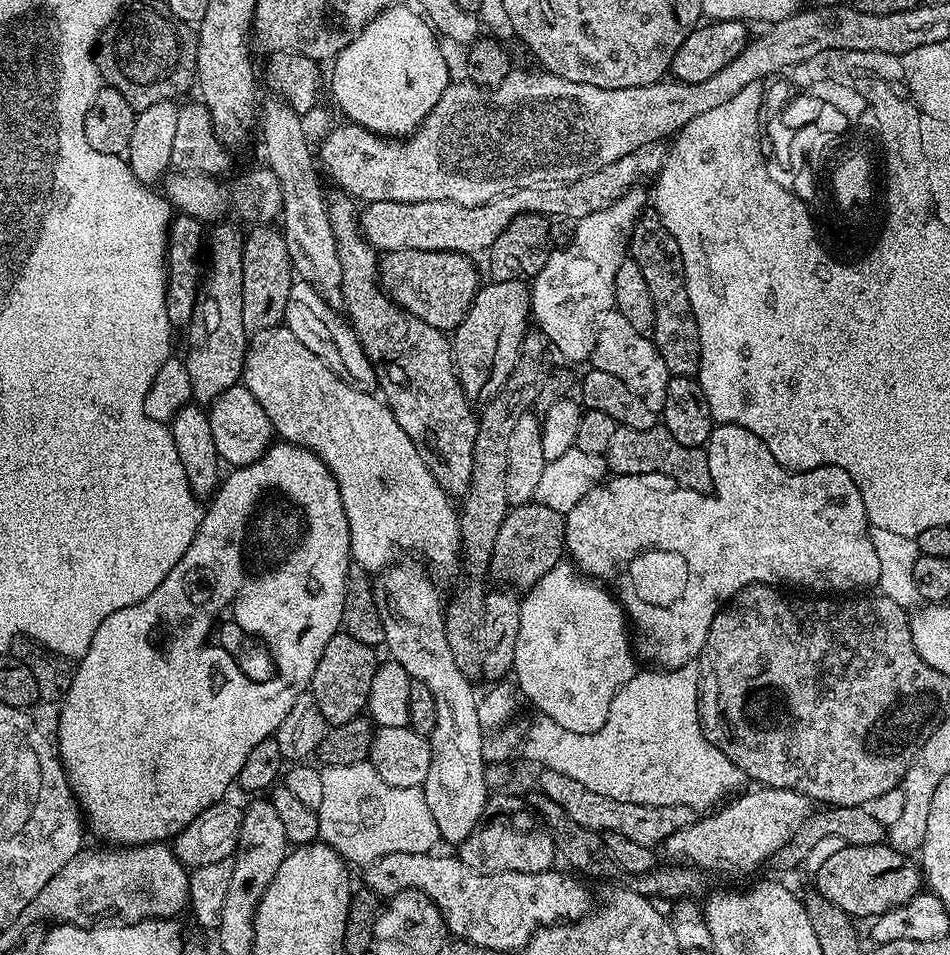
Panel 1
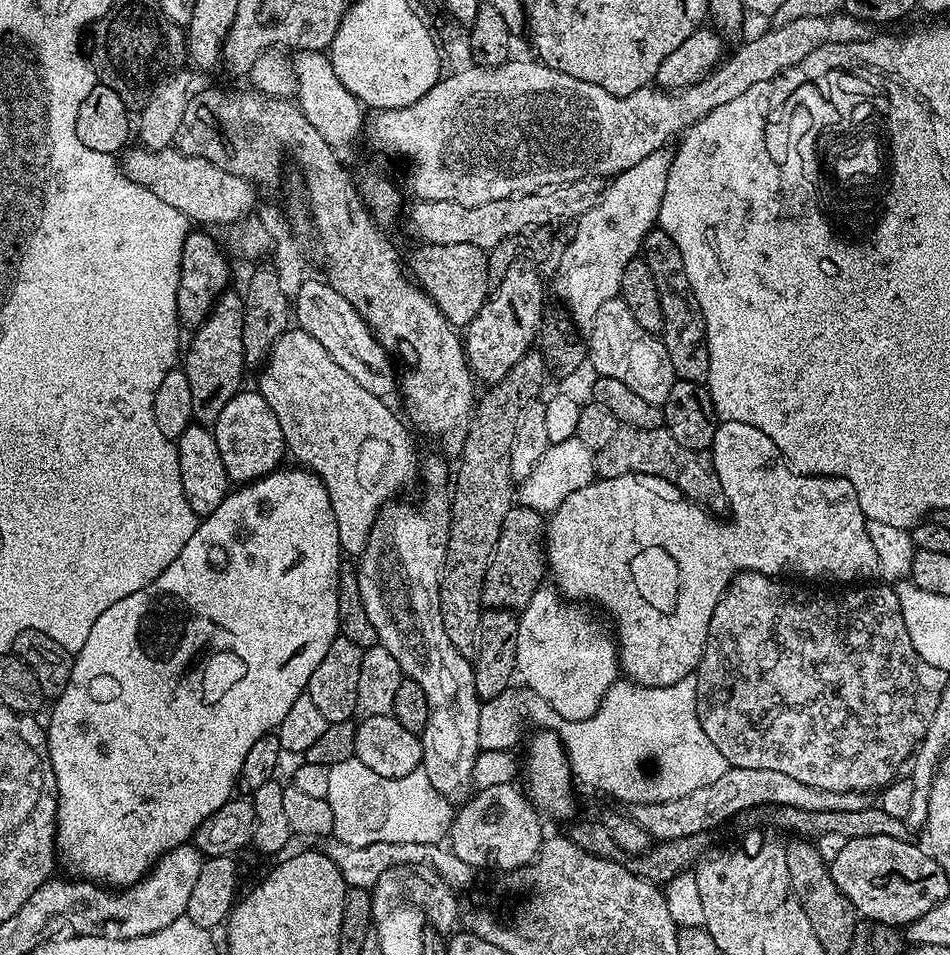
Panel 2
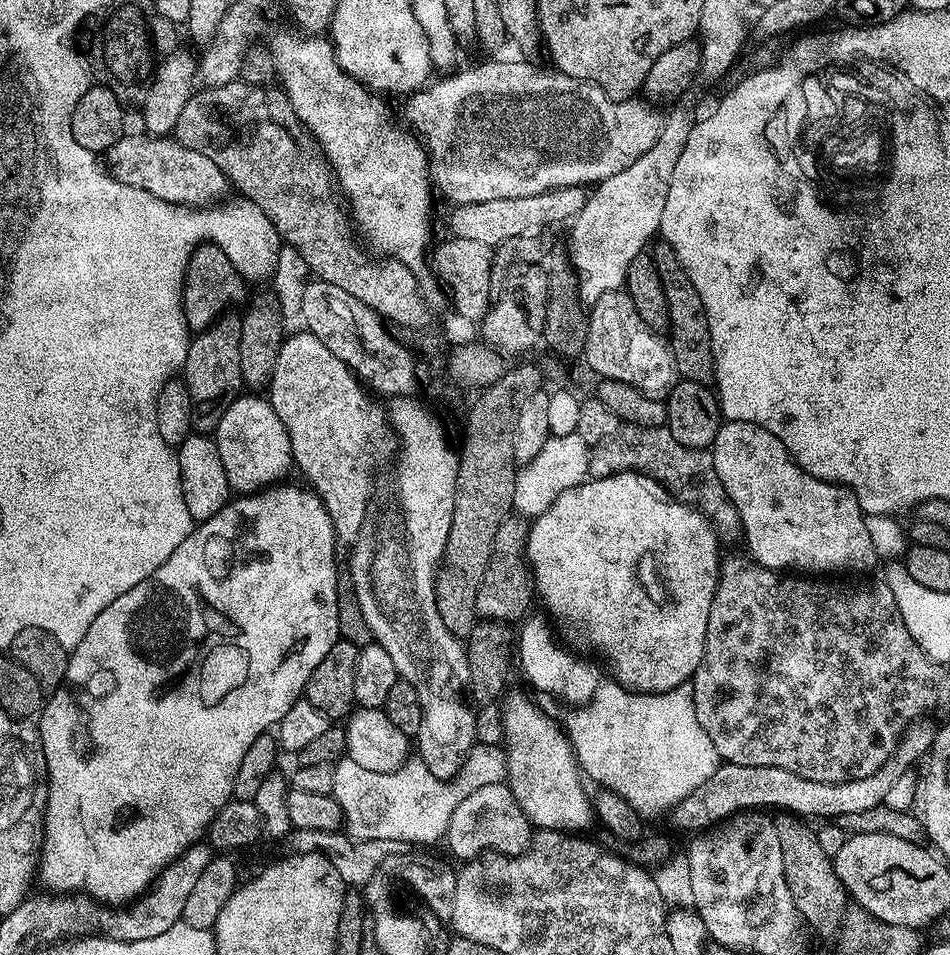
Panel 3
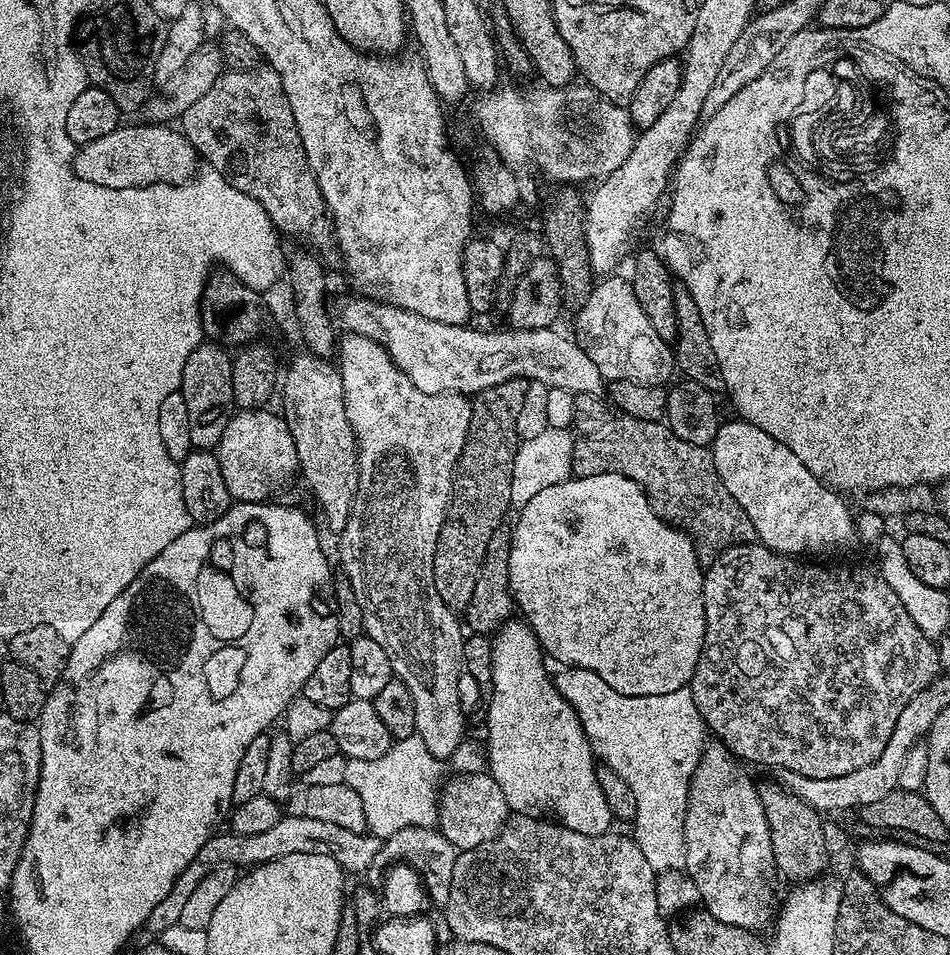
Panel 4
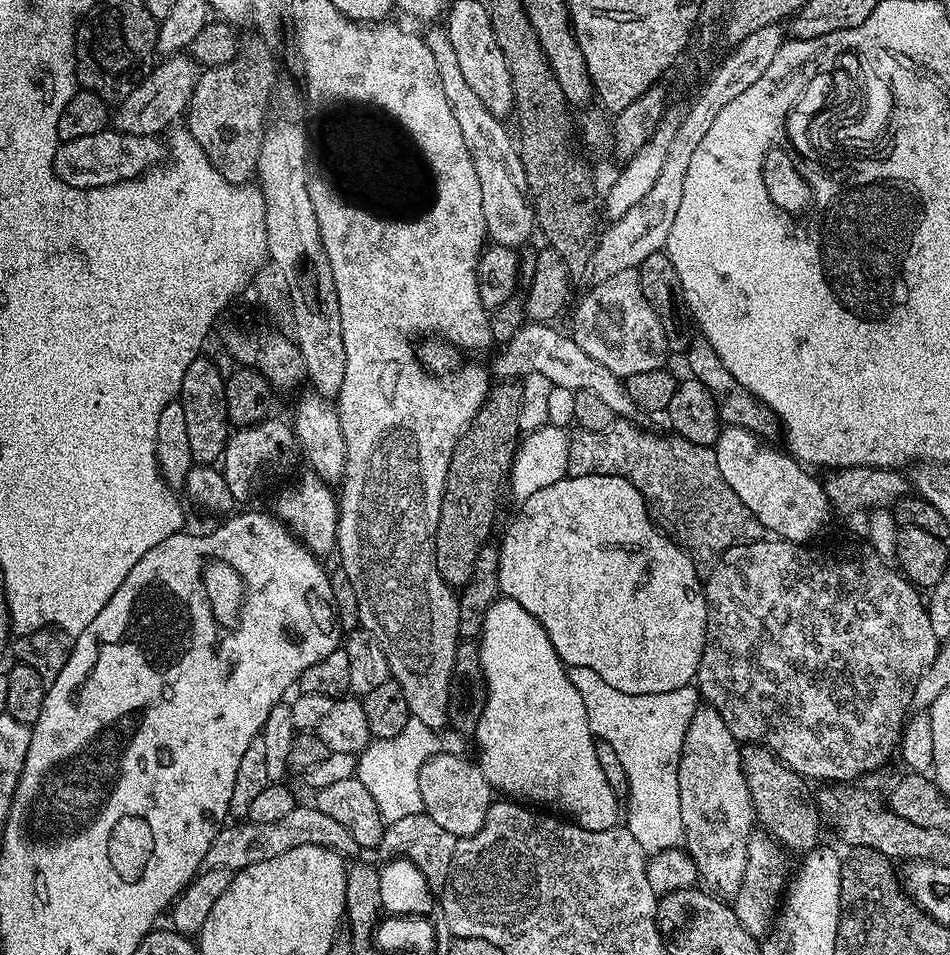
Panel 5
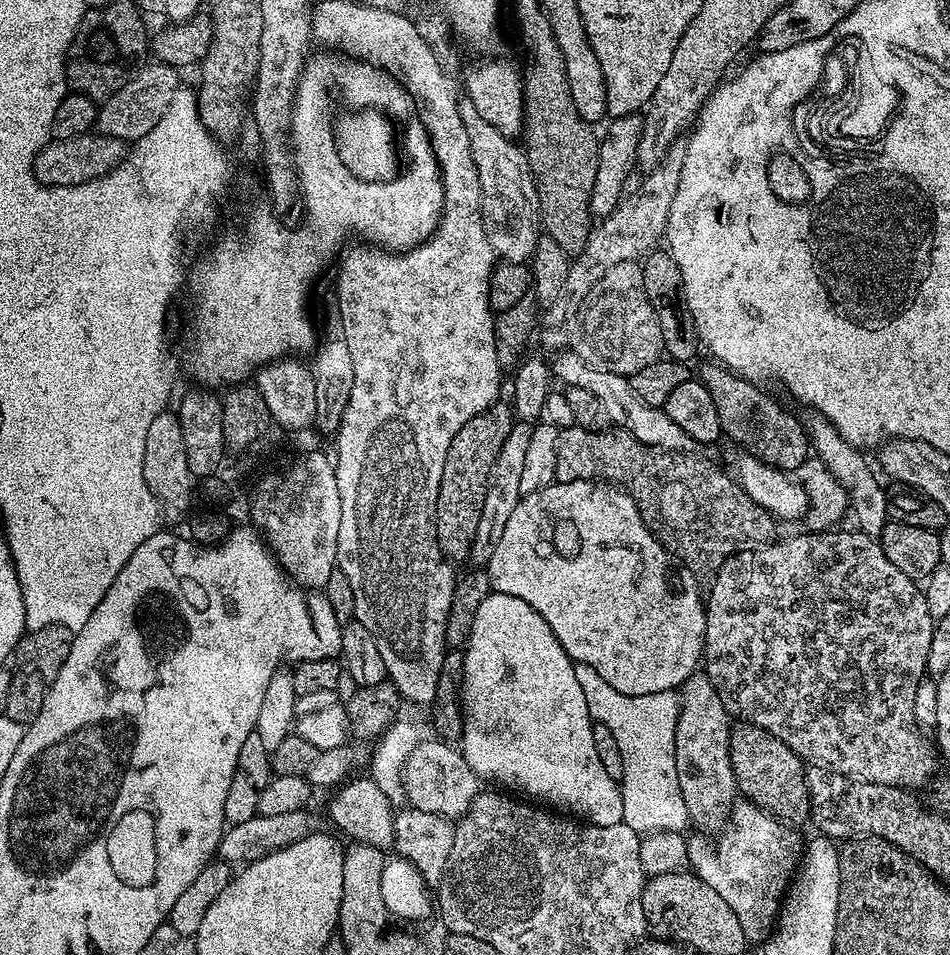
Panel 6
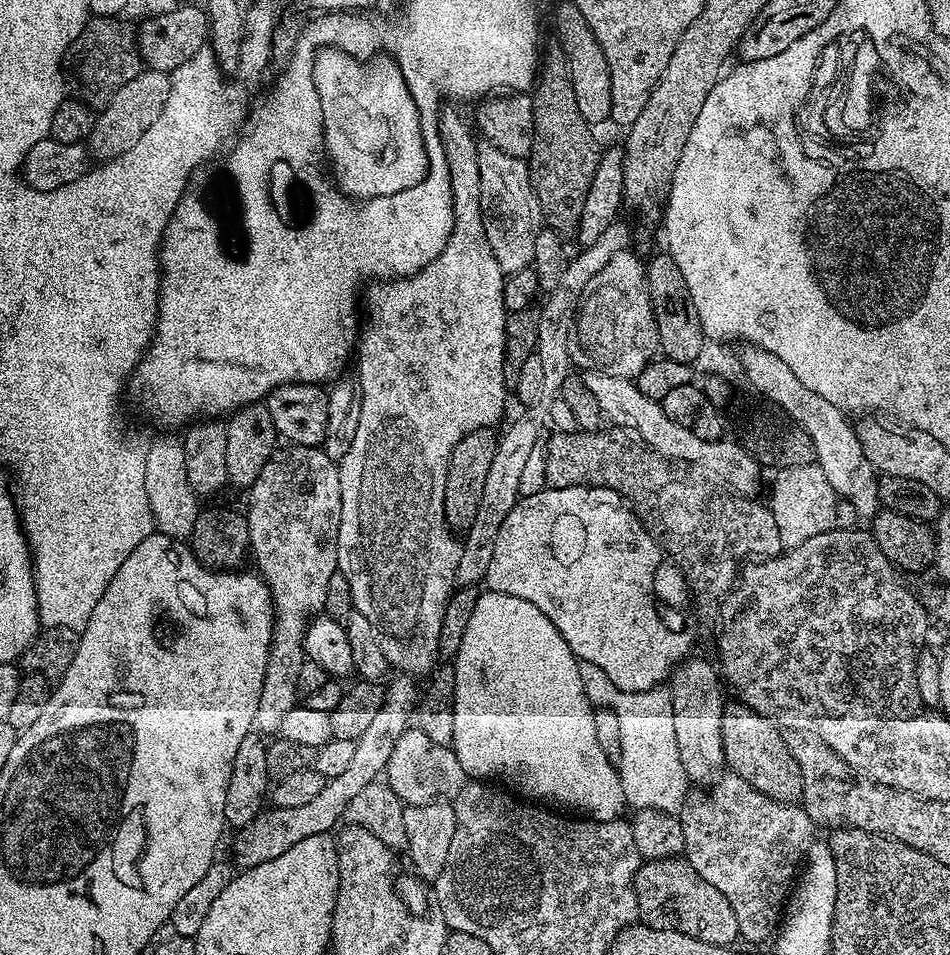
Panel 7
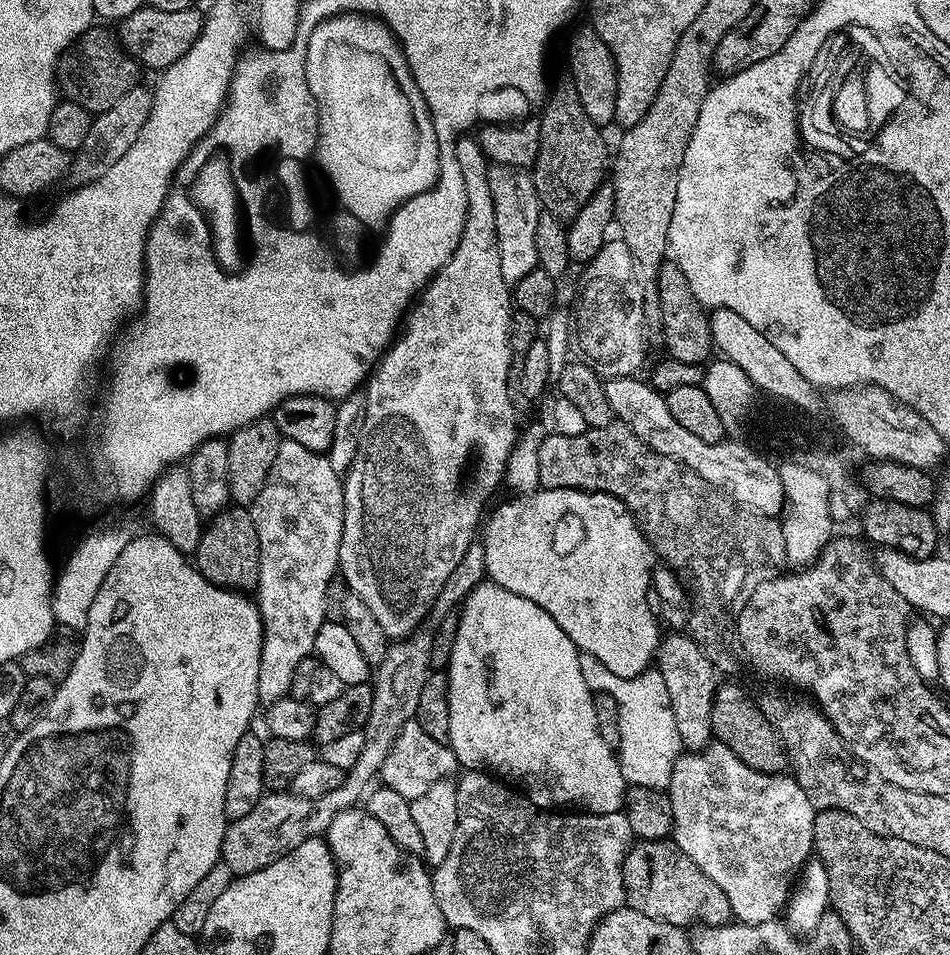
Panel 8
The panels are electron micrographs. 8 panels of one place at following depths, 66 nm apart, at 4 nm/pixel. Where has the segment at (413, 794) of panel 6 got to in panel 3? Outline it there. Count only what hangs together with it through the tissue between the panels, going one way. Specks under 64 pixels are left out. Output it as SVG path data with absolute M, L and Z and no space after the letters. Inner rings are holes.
M507 783L487 784L458 802L454 814L450 814L446 845L460 862L467 862L475 856L481 856L483 852L493 850L505 856L523 852L532 843L533 835L533 825L529 824L526 814L522 814Z

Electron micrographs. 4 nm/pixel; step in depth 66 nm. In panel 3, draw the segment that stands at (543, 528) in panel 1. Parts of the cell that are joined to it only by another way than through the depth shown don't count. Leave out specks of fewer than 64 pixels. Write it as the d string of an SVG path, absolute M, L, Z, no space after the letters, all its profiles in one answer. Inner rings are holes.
M518 518L503 520L491 547L483 580L475 599L476 615L481 621L511 623L525 617L533 597L532 583L526 563L527 525Z

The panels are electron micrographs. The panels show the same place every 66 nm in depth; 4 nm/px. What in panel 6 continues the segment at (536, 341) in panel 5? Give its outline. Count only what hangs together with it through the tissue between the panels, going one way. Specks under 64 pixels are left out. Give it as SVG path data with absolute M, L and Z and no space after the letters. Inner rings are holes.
M571 350L559 351L555 356L557 357L550 362L553 377L559 383L562 381L562 384L567 387L590 390L590 394L594 394L594 398L598 398L605 417L607 417L611 423L613 420L613 422L616 423L613 425L615 425L617 429L634 434L634 438L638 438L638 442L642 442L648 448L656 449L660 452L693 451L694 445L690 434L686 434L686 430L681 430L681 428L664 413L663 408L651 408L646 402L642 402L642 398L638 398L638 394L634 394L628 377L610 374L606 370L591 368L586 361L579 358L576 352Z

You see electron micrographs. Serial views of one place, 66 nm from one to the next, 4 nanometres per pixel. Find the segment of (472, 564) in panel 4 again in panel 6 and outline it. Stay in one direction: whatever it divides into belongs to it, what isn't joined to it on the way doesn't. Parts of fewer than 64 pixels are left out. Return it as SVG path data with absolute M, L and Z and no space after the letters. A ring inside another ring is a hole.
M497 402L482 414L470 418L450 442L446 450L446 466L442 466L442 482L438 486L438 506L436 507L436 537L444 559L449 562L467 561L468 551L477 531L485 501L490 470L498 456L502 444L509 437L514 423L512 405Z

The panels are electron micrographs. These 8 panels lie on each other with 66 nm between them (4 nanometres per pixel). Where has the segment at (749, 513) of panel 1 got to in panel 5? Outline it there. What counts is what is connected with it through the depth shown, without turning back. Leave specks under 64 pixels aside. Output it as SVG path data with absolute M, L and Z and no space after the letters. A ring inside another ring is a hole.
M725 427L715 450L720 469L727 474L728 485L751 507L763 528L781 540L793 540L796 544L811 541L811 536L828 520L828 495L821 481L815 480L795 456L784 450L775 452L772 447L753 432ZM570 476L554 482L550 486L542 486L538 494L530 494L519 505L516 517L508 524L504 532L504 541L499 541L497 568L497 586L501 597L518 602L522 610L534 614L546 630L546 638L554 646L558 658L569 669L585 668L594 670L606 686L614 686L614 690L622 690L622 694L641 696L642 694L666 694L670 690L689 687L695 681L696 671L702 658L702 650L706 642L706 626L708 625L708 603L704 597L702 576L696 573L697 561L693 560L679 544L668 539L648 517L642 494L633 484L626 482L621 476Z

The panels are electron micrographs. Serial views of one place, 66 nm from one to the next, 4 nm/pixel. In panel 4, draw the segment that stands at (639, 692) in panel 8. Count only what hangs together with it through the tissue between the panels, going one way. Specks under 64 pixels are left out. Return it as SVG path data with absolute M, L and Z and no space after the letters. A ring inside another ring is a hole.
M581 668L567 669L568 675L568 692L566 688L566 699L571 704L573 710L578 714L580 724L584 728L584 733L588 739L589 746L592 747L592 754L597 761L606 766L610 766L610 770L614 770L614 774L618 774L618 778L623 778L626 786L630 786L630 790L634 790L634 802L636 803L636 819L634 821L634 839L639 850L646 857L652 870L656 873L681 871L684 869L686 862L686 846L684 838L684 818L685 810L687 810L688 787L691 786L692 775L695 774L695 768L699 764L700 756L704 752L706 745L706 725L704 720L698 714L698 706L694 706L694 694L691 687L682 690L673 690L670 694L654 694L653 696L627 696L626 694L618 694L618 690L614 690L606 682L602 682L602 678L598 678L598 674L594 674L594 670L582 670Z

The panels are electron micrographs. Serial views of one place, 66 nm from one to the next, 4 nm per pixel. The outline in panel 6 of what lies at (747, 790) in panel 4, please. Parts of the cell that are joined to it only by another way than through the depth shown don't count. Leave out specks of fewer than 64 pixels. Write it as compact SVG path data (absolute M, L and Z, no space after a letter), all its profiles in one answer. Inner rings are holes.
M697 670L678 689L680 714L675 728L675 769L678 786L686 803L691 825L698 830L721 831L729 821L731 805L735 803L738 789L734 778L733 764L730 762L729 734L732 720L718 698L718 690Z

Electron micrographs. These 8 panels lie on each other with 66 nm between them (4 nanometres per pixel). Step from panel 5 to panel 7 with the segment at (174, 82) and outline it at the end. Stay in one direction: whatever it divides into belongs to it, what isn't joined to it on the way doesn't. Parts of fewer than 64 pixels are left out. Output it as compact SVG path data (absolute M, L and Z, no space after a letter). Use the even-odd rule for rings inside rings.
M142 70L130 82L126 82L126 86L122 86L122 90L118 90L108 100L103 108L95 113L92 122L92 132L88 135L86 147L93 157L96 156L97 161L111 162L117 158L123 157L125 154L131 153L134 142L138 142L138 138L142 138L142 134L146 134L146 130L150 125L158 119L158 114L162 114L162 106L166 104L166 94L170 94L170 76L166 72L153 72L151 70Z

